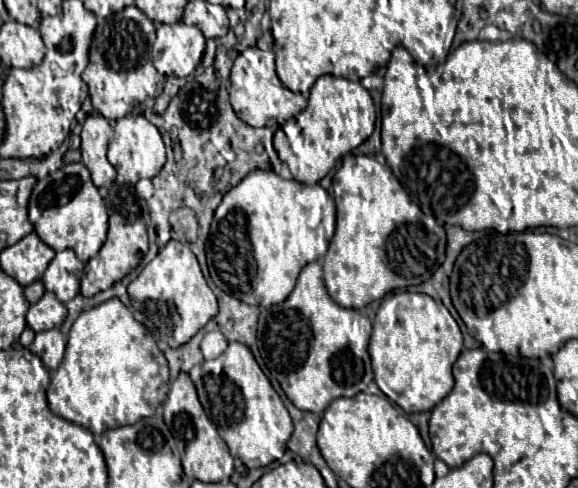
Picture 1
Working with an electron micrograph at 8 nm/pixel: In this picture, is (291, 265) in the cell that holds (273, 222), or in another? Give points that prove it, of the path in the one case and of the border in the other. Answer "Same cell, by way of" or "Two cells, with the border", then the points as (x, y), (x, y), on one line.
Same cell, by way of (279, 242), (286, 262)

